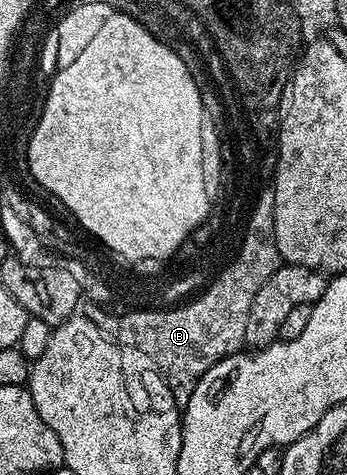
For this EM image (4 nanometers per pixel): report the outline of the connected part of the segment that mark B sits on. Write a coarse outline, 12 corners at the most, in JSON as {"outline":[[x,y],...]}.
{"outline":[[271,189],[236,259],[191,300],[86,317],[142,352],[177,406],[245,349],[250,304],[282,264]]}

